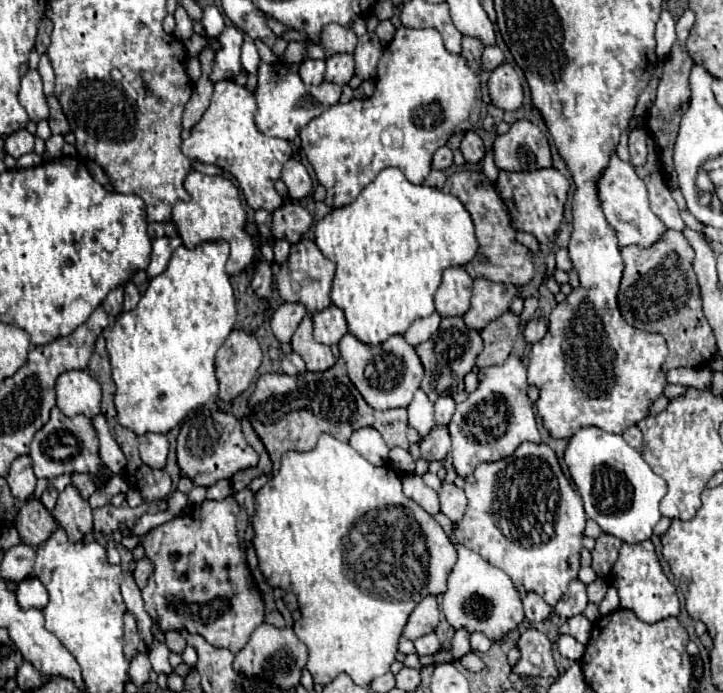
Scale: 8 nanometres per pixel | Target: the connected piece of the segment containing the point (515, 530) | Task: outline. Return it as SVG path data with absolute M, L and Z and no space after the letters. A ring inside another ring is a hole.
M525 441L525 443L521 443L521 445L515 449L515 453L509 455L507 459L501 459L501 461L495 461L495 463L481 463L481 465L465 479L465 495L467 495L467 499L469 499L469 507L467 507L467 513L465 513L463 521L457 523L457 527L455 527L455 537L457 537L457 541L459 541L461 545L473 549L475 553L479 553L489 565L499 567L501 571L505 571L505 573L511 577L515 589L517 589L521 595L527 593L527 591L535 591L535 593L539 593L539 595L545 599L547 605L553 607L553 605L561 599L561 595L565 593L565 589L569 587L569 583L577 577L577 571L579 571L579 553L581 553L581 547L583 547L581 541L583 541L585 519L587 519L585 509L583 509L581 495L579 495L579 493L573 489L573 485L565 479L561 467L559 467L559 461L557 461L557 457L555 457L555 453L553 453L553 449L549 449L545 443L529 443L529 441Z

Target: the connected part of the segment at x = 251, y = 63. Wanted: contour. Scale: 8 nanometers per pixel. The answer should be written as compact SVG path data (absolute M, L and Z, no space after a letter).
M245 39L245 43L241 45L241 65L247 73L257 73L259 69L259 53L257 53L257 48L253 45L251 39Z

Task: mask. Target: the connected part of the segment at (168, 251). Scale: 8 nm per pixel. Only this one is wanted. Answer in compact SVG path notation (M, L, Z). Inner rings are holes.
M161 237L153 241L153 253L151 253L151 263L147 267L147 277L153 279L161 275L173 255L173 251L181 245L179 237Z

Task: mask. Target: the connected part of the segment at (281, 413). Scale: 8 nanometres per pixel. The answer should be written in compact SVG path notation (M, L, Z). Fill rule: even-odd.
M339 359L331 369L323 373L303 373L303 375L283 375L267 373L259 377L257 387L249 399L247 411L257 435L265 443L265 449L273 461L273 473L279 469L279 459L287 451L311 451L317 445L319 435L331 433L339 441L349 441L351 433L361 427L377 429L387 447L409 447L407 441L407 411L405 409L371 409L357 387L351 383L345 371L343 359Z

